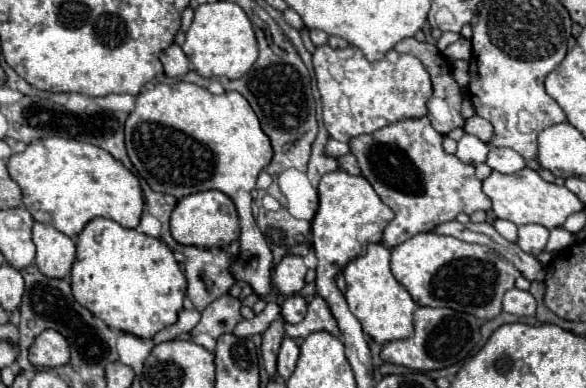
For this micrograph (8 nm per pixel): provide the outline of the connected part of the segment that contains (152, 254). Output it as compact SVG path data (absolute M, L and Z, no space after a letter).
M93 218L77 236L71 288L75 300L109 328L131 332L139 338L153 338L159 330L177 322L187 280L173 252L159 238L123 228L115 220Z

